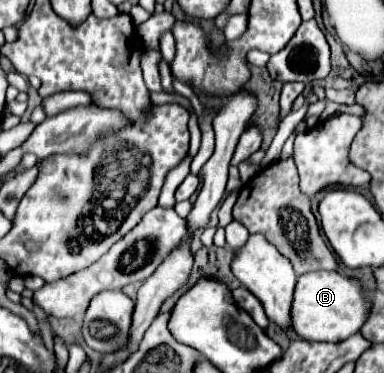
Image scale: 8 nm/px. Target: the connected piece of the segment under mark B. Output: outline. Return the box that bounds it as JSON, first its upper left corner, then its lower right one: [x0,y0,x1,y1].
[290,272,368,342]

